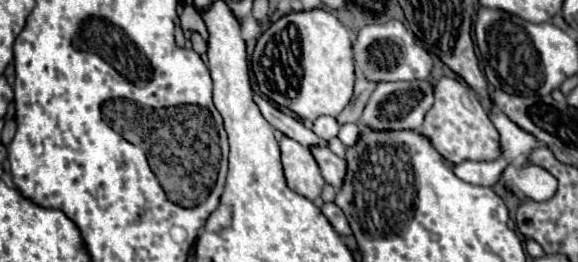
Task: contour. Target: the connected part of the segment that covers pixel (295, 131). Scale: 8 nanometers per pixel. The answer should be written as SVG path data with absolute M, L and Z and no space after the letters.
M254 96L254 100L256 100L256 104L258 104L258 108L260 108L260 112L262 112L262 116L276 128L276 130L280 130L282 134L286 134L288 138L292 138L292 140L296 140L296 142L300 142L302 146L312 146L312 144L326 144L324 140L320 140L310 128L306 128L302 122L298 122L296 118L292 118L292 116L288 116L288 114L284 114L282 110L278 110L268 98L264 98L264 96Z

